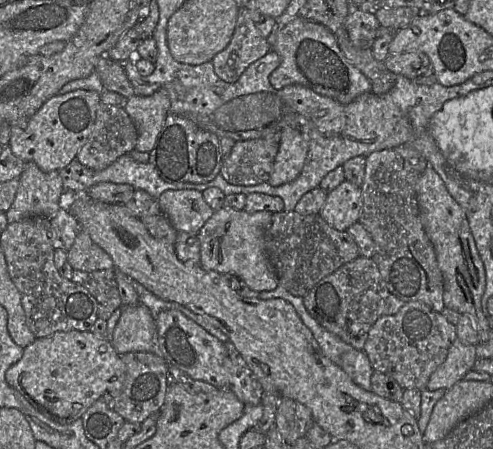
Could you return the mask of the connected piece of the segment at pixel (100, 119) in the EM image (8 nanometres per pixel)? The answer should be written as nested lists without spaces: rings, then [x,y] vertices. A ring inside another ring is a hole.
[[[100,103],[88,140],[80,149],[76,159],[85,167],[100,171],[106,169],[119,157],[135,150],[137,129],[124,108]]]

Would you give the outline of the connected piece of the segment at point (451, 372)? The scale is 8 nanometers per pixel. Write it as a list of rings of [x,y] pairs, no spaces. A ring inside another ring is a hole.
[[[457,338],[450,346],[445,361],[430,376],[426,388],[429,391],[451,388],[473,370],[476,360],[476,345],[465,344]]]

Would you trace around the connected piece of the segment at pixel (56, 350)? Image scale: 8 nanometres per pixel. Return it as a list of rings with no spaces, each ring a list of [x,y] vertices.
[[[58,331],[36,338],[24,348],[21,359],[5,373],[7,383],[33,407],[47,412],[55,421],[70,424],[104,394],[117,397],[123,388],[126,366],[105,337],[88,331]]]

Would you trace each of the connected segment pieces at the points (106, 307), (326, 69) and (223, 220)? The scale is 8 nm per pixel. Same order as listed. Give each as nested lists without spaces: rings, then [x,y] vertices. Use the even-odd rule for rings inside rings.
[[[115,269],[93,272],[73,271],[73,282],[86,288],[98,302],[98,318],[108,320],[121,306]]]
[[[298,16],[279,31],[275,29],[267,39],[272,46],[272,50],[276,51],[281,59],[280,65],[270,75],[270,83],[276,89],[299,84],[321,95],[331,97],[342,104],[351,103],[360,95],[372,91],[370,80],[347,60],[339,46],[336,35],[321,23]]]
[[[231,207],[214,211],[196,234],[200,243],[201,267],[220,274],[236,275],[257,292],[274,290],[279,285],[279,280],[264,245],[264,234],[271,223],[272,215],[269,211],[248,213],[244,209],[236,210]]]

